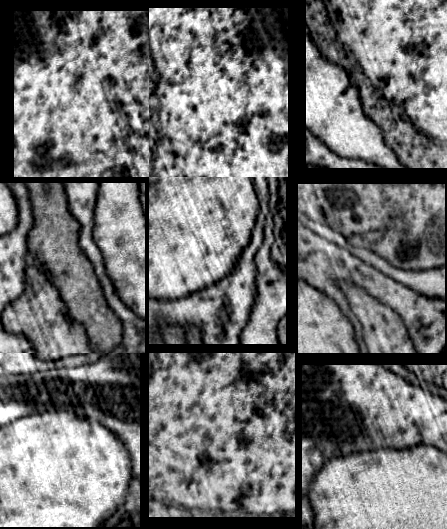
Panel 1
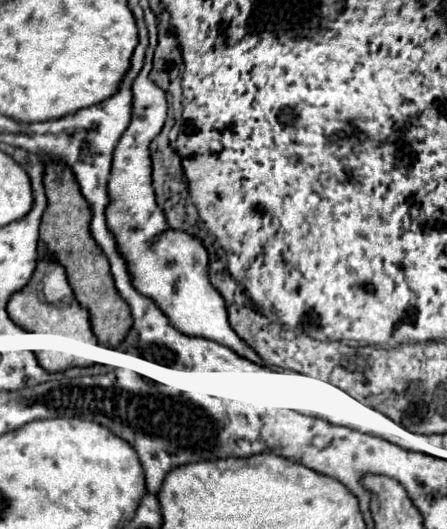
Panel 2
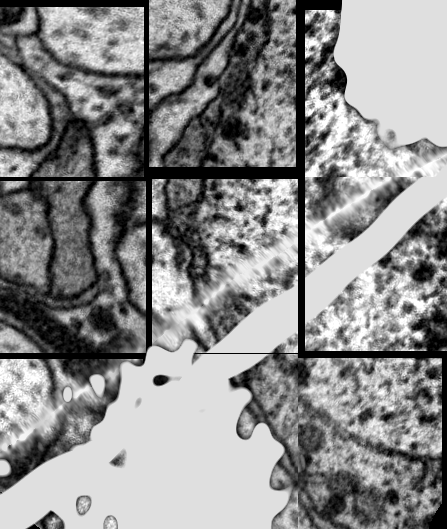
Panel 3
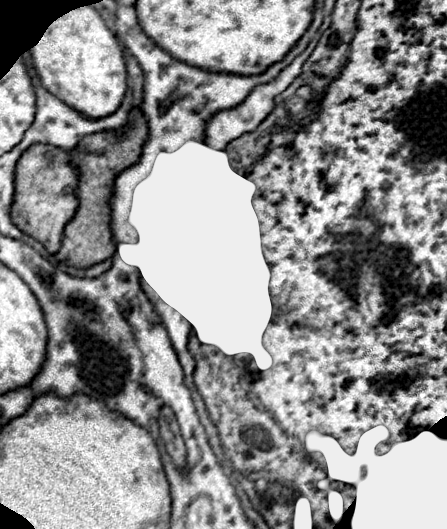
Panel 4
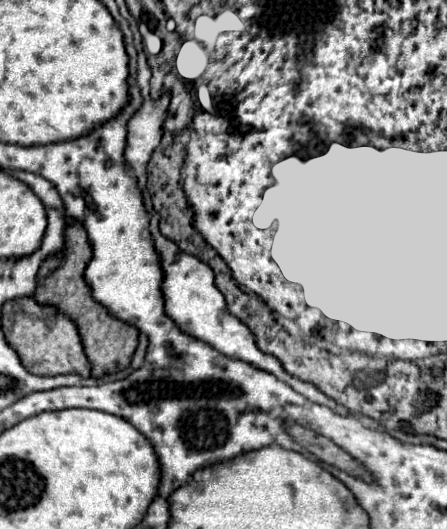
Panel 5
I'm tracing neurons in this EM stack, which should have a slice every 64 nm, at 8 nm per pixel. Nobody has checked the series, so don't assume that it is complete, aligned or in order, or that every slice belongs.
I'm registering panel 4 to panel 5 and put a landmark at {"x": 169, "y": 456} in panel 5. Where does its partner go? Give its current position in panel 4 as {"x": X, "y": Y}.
{"x": 65, "y": 371}

